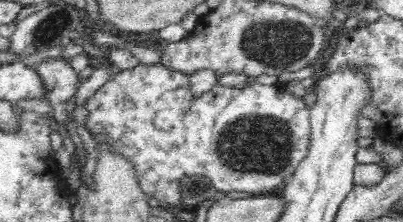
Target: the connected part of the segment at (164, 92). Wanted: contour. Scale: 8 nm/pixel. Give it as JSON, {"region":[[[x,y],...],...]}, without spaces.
{"region":[[[140,63],[130,70],[122,70],[113,74],[111,79],[106,84],[103,84],[100,90],[88,100],[88,113],[90,113],[90,120],[88,120],[86,128],[88,128],[91,134],[106,133],[110,137],[110,141],[112,141],[112,147],[118,149],[122,155],[126,155],[136,165],[136,173],[140,177],[140,187],[146,191],[146,194],[149,197],[154,196],[158,201],[168,203],[169,205],[180,204],[180,180],[190,175],[208,177],[217,192],[246,192],[246,194],[253,194],[254,196],[280,193],[281,187],[296,172],[300,162],[308,156],[311,143],[310,107],[303,97],[296,98],[292,92],[284,89],[284,85],[280,83],[260,84],[256,77],[250,77],[250,80],[244,84],[244,87],[234,86],[231,88],[217,84],[210,88],[208,92],[202,92],[200,96],[196,97],[192,94],[189,74],[169,69],[162,64],[144,65]]]}

